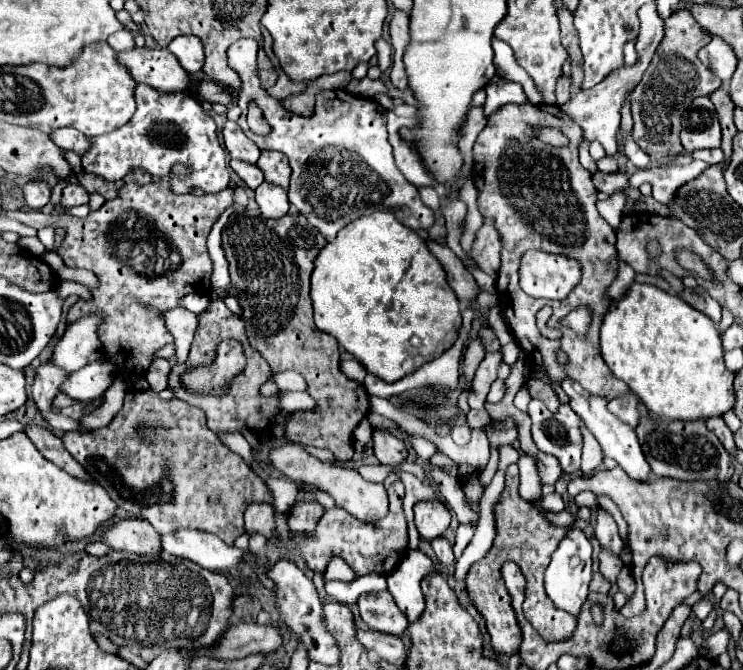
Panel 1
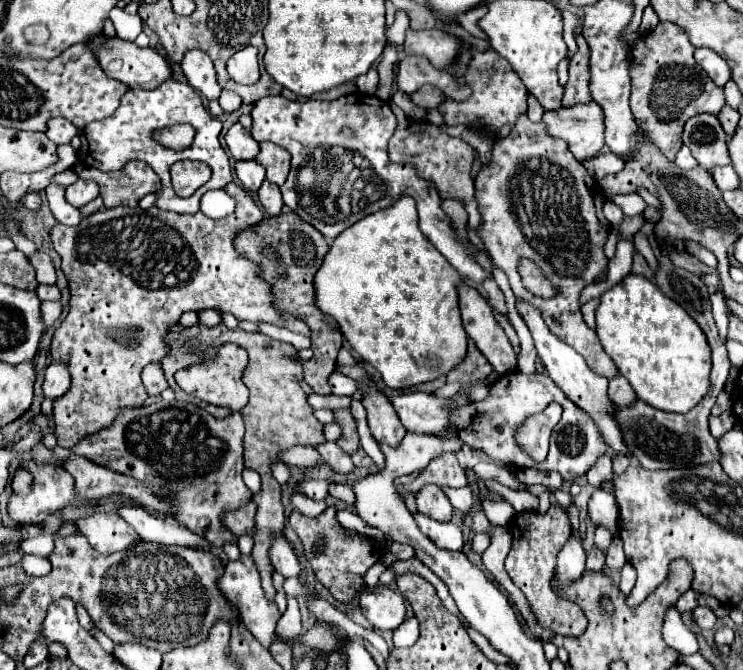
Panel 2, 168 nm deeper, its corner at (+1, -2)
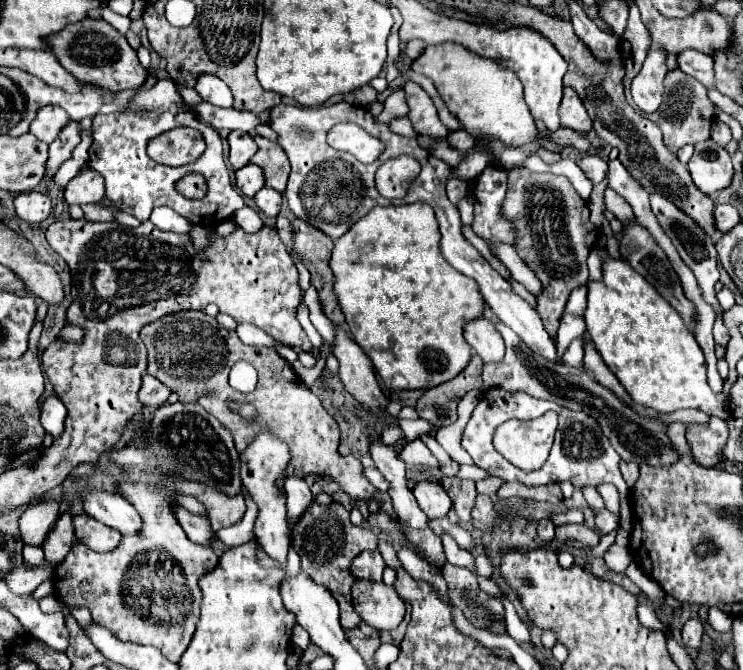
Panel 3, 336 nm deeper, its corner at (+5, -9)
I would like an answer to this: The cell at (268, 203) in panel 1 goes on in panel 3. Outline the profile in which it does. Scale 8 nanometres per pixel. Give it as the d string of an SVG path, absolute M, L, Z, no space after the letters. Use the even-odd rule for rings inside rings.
M265 186L255 194L255 204L265 216L275 218L279 214L279 208L281 208L281 194L277 190Z

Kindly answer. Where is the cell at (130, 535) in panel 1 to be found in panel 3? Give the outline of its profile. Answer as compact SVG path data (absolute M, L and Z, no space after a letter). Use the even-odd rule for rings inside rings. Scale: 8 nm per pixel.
M73 516L75 536L95 552L111 552L121 542L121 532L93 520L91 516Z

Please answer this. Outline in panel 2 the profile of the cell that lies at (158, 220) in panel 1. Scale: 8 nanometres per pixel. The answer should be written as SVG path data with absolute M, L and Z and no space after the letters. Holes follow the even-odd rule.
M231 183L225 191L235 197L237 209L233 215L219 221L205 217L201 211L195 215L181 215L161 211L157 207L147 211L141 211L139 207L113 207L83 217L77 227L57 223L51 229L53 247L63 259L63 273L71 285L69 315L57 327L51 343L51 357L67 363L71 373L71 389L65 393L65 397L53 403L53 435L57 437L57 445L71 449L87 435L109 427L121 409L133 409L147 401L149 395L143 387L141 371L149 363L161 363L161 359L169 353L163 335L167 333L167 325L179 321L185 311L213 307L227 311L241 321L271 323L305 337L311 335L311 329L305 325L305 321L275 309L273 289L261 277L259 263L237 255L233 245L235 235L253 225L259 225L265 215L251 199L251 195L237 183Z

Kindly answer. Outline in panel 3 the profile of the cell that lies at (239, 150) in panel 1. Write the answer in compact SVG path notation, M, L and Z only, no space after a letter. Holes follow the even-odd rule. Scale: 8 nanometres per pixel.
M231 132L227 136L229 140L229 162L235 170L243 168L245 164L249 164L251 156L257 152L257 144L253 142L253 138L247 132Z

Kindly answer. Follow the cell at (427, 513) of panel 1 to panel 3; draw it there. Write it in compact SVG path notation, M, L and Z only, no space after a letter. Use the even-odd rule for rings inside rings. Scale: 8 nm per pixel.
M417 482L413 488L413 494L417 498L419 508L431 520L445 518L451 510L451 500L439 482Z

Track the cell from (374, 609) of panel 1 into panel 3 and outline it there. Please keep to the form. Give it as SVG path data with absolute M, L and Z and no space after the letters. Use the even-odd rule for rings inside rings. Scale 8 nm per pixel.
M357 580L353 584L353 606L363 622L375 630L395 630L405 616L405 600L397 596L393 586Z

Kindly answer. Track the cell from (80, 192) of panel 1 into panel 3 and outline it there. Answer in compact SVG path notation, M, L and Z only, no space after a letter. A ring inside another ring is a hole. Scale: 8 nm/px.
M87 168L83 174L73 178L65 188L65 202L67 204L83 206L83 204L91 204L91 202L93 204L101 202L103 198L105 198L103 180L91 168Z

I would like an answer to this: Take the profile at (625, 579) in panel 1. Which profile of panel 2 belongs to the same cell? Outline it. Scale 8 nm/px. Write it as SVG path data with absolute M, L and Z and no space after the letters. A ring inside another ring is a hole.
M615 533L613 543L609 547L609 553L607 553L607 569L619 571L625 563L627 563L627 559L625 559L625 553L623 553L623 541L621 541L619 533Z

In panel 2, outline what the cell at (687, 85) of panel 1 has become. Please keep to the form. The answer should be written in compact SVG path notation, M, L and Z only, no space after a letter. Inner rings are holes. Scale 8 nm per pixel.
M659 23L651 33L639 35L639 39L635 41L635 45L631 47L631 63L629 63L629 75L631 75L631 111L633 117L637 121L637 125L643 129L643 133L661 149L661 153L673 161L675 153L681 149L681 133L683 133L683 125L685 121L689 121L689 117L697 115L697 113L711 113L711 115L719 115L719 111L725 105L725 95L723 95L723 87L713 85L713 81L709 81L709 77L705 77L705 73L701 73L701 69L697 67L695 59L693 59L693 51L695 47L689 43L689 37L671 23Z

